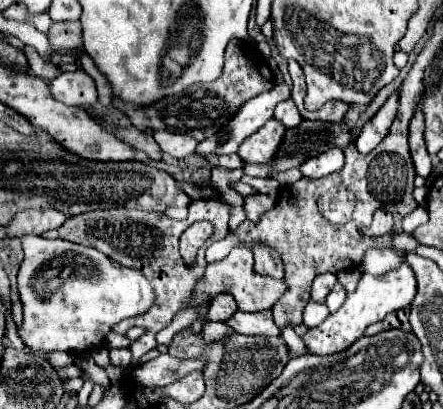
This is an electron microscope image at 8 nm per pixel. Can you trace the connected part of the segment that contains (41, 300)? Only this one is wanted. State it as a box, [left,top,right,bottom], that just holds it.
[17,236,153,354]

